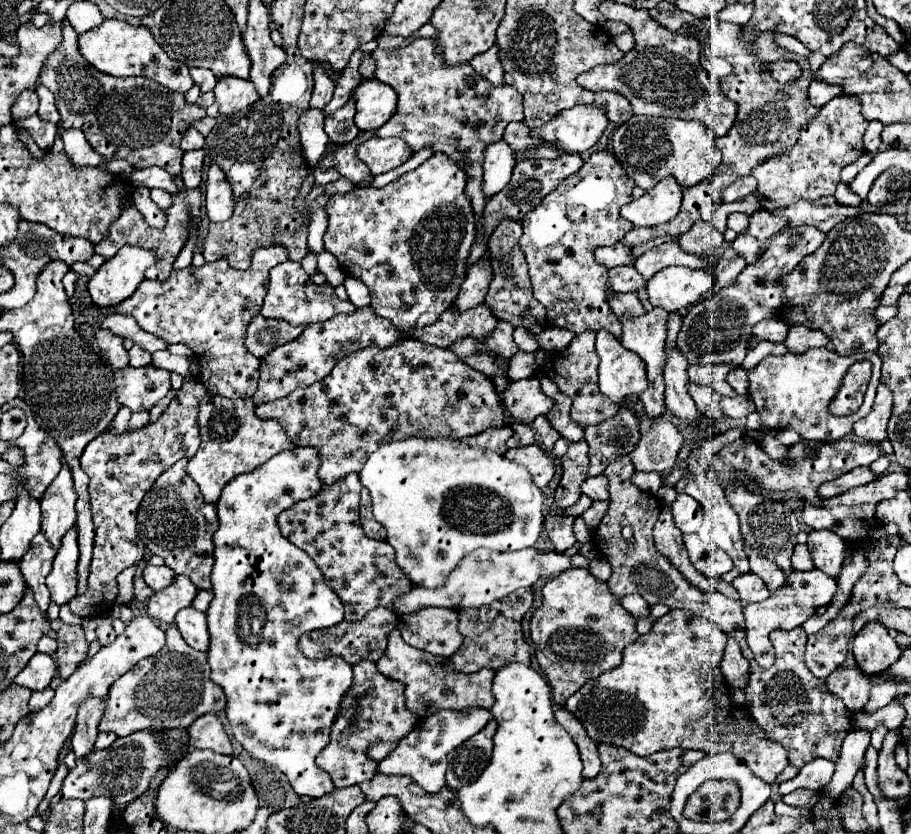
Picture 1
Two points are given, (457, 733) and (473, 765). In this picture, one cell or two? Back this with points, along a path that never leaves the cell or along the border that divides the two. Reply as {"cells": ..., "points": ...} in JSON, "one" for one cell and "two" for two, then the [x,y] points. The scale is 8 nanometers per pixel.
{"cells":"two","points":[[447,785],[445,777],[448,754],[457,747],[460,747],[460,744],[463,744],[468,738],[478,734],[491,720],[491,717]]}

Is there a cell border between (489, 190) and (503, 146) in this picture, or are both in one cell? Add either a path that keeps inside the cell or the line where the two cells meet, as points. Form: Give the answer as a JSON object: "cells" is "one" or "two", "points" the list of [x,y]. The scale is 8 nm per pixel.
{"cells":"one","points":[[493,183]]}

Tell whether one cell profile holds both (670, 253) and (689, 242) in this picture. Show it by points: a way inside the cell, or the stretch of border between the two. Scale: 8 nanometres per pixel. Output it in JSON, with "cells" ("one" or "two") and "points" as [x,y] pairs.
{"cells":"two","points":[[675,242],[679,244],[680,250],[683,250],[688,254],[704,257],[705,259],[709,259],[711,261]]}

